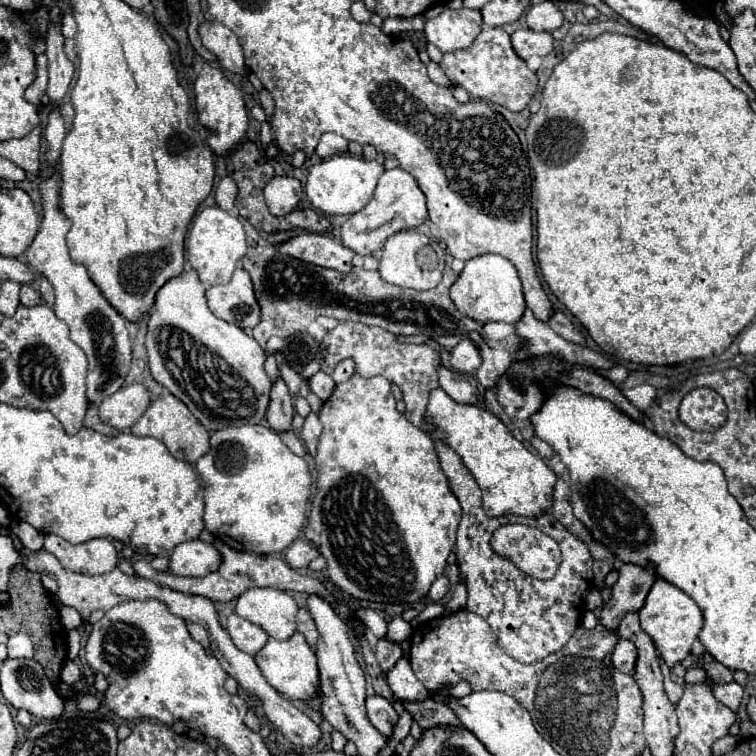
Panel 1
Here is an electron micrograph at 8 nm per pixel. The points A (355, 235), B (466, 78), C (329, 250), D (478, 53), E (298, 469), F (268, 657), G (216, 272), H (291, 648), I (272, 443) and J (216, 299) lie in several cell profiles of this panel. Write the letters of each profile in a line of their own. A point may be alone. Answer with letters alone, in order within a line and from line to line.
A
B D
C
E I
F H
G
J

